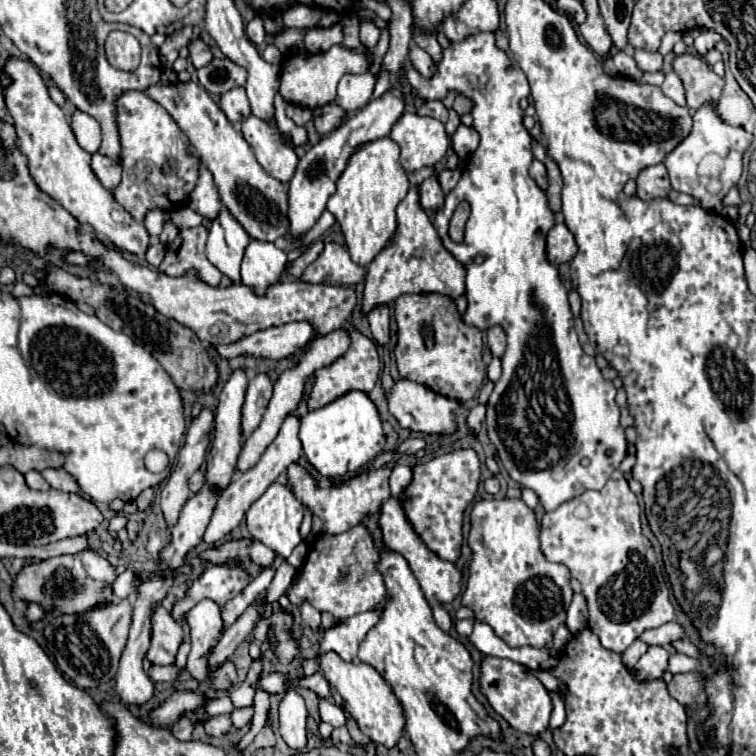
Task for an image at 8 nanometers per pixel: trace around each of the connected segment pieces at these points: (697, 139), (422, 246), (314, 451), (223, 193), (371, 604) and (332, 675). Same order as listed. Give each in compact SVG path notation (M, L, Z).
M706 101L696 113L692 115L692 131L672 153L666 157L666 169L672 181L672 189L688 193L700 199L706 211L722 211L722 197L738 183L742 175L742 159L752 143L752 133L742 127L732 127L722 121L716 111L714 101Z
M412 187L408 195L400 201L396 209L396 219L398 227L390 243L368 265L362 309L368 313L372 307L380 303L390 303L404 293L436 291L454 299L464 295L464 265L460 265L460 261L456 261L452 253L444 249L434 225L420 207L418 187Z
M352 391L316 411L308 411L302 417L300 441L310 465L320 475L336 479L356 473L376 455L380 455L386 443L386 435L382 431L378 409L370 397L366 393Z
M176 81L170 85L160 83L150 85L146 89L146 95L158 101L174 117L178 127L188 137L190 145L196 149L196 155L200 157L204 167L212 173L222 205L232 213L232 217L236 217L236 221L244 227L244 231L252 239L260 241L276 241L278 237L286 237L288 235L286 187L260 167L242 133L232 127L232 123L214 103L208 91L194 81L186 83Z
M358 525L342 535L324 535L316 539L300 569L300 579L288 587L294 607L310 601L318 611L328 611L336 619L346 619L374 609L384 601L384 581L376 571L376 547L366 527Z
M334 651L318 655L316 661L320 667L318 671L330 683L330 691L336 705L344 707L344 711L348 711L354 717L360 731L368 735L374 743L382 743L384 747L394 747L402 737L406 721L398 699L394 697L390 685L380 677L380 673L366 663L348 663Z

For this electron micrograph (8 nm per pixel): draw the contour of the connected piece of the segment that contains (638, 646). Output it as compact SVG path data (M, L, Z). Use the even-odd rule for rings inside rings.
M636 639L636 641L622 653L622 661L624 661L624 665L626 665L626 667L636 665L636 661L646 653L646 649L648 649L648 645L642 643L640 639Z

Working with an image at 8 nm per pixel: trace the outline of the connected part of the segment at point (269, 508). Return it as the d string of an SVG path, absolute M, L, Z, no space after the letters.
M272 483L266 489L266 493L258 501L254 501L246 511L246 523L248 523L250 535L262 541L272 551L276 551L276 555L282 559L286 559L292 553L292 549L298 543L302 543L302 537L300 537L302 517L304 517L304 505L294 497L294 493L286 485L280 485L280 483Z

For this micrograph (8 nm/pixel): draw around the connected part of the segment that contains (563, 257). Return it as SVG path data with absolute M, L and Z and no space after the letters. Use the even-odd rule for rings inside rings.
M556 223L548 231L546 241L548 241L548 245L546 245L548 261L554 263L554 265L568 263L576 255L576 251L578 251L576 239L574 239L574 235L570 233L570 229L564 223Z

